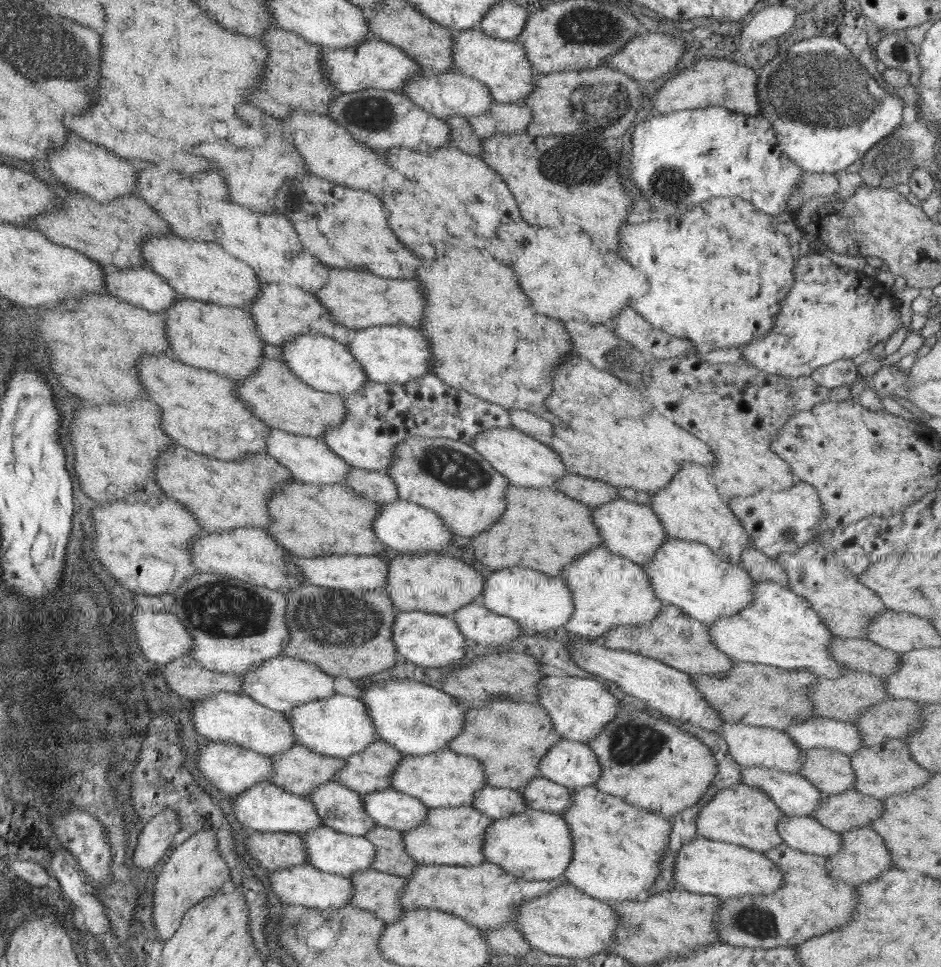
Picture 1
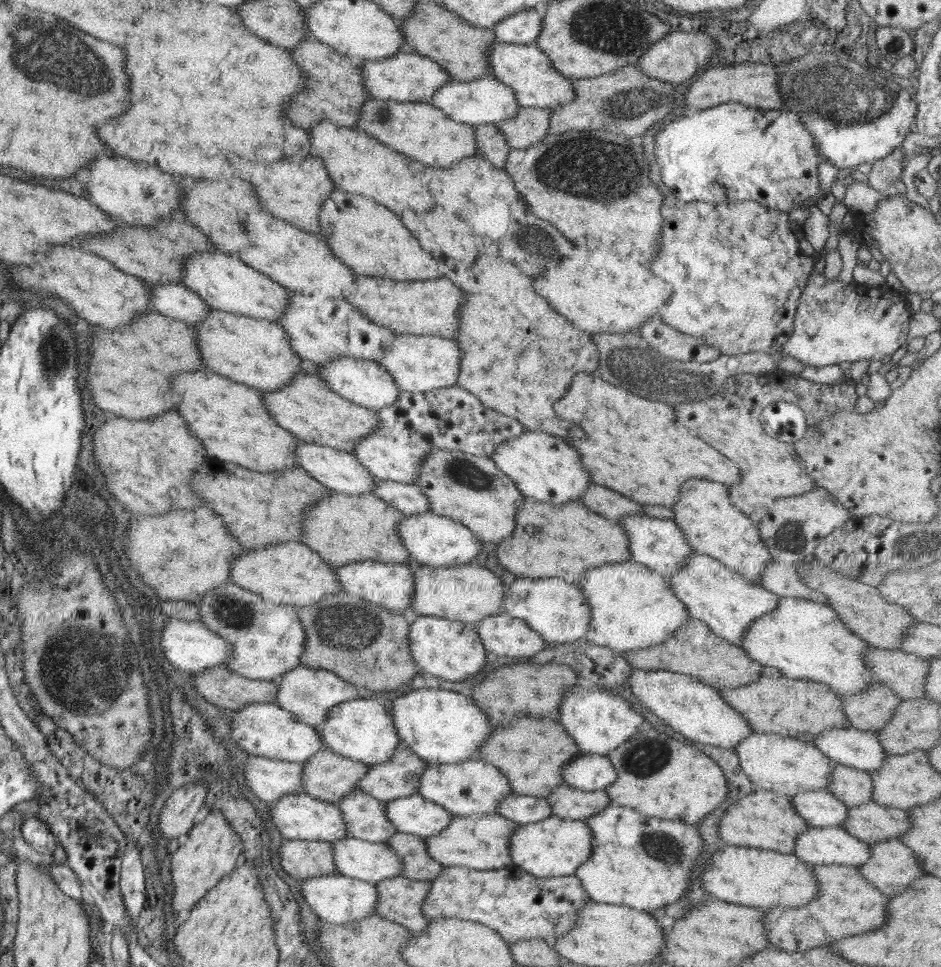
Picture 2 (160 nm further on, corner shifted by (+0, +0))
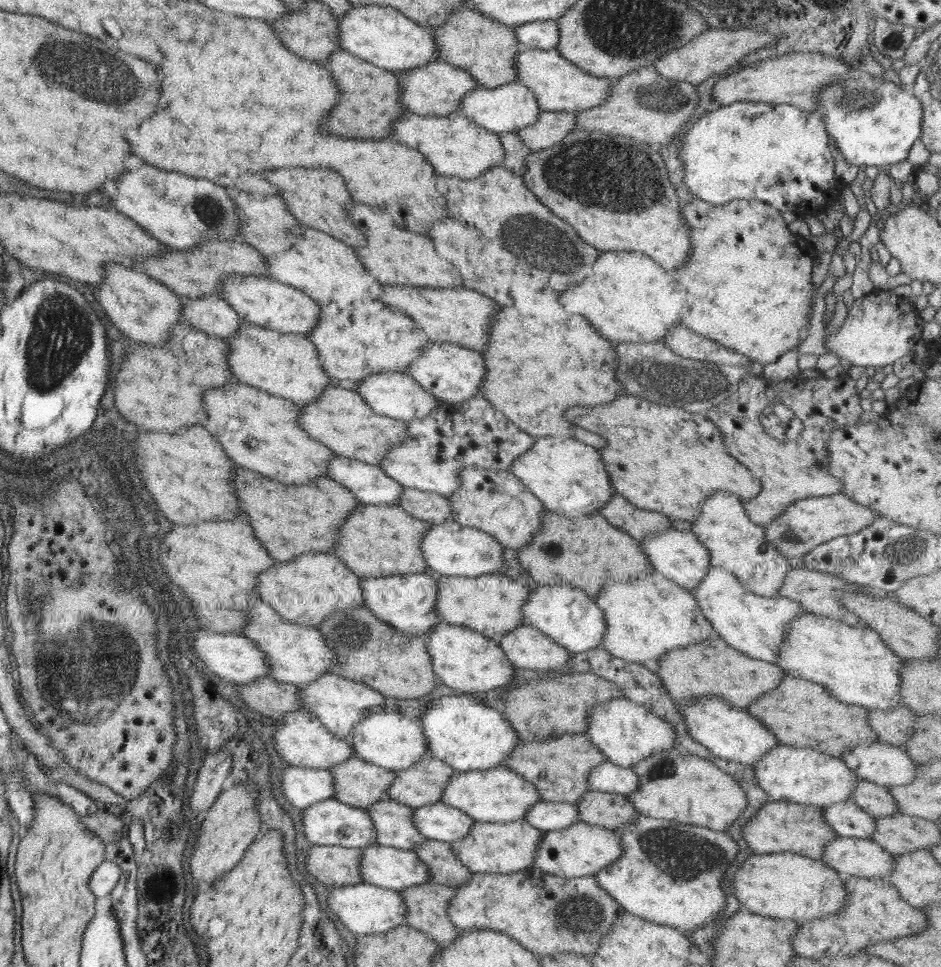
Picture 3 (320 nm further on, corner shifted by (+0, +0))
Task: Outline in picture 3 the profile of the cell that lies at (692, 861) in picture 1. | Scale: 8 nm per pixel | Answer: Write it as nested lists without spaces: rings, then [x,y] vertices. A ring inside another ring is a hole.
[[[784,852],[772,854],[753,853],[736,870],[732,880],[732,892],[736,894],[736,898],[742,903],[740,906],[754,914],[779,918],[780,920],[792,919],[799,924],[816,918],[822,918],[829,914],[839,914],[847,906],[847,902],[849,902],[849,894],[845,889],[844,876],[841,873],[830,868],[821,859],[814,860],[801,854]]]

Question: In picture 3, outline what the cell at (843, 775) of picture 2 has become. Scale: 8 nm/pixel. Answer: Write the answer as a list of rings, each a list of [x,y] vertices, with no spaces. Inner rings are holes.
[[[862,778],[854,787],[851,800],[873,817],[890,816],[900,812],[889,787],[874,784]]]

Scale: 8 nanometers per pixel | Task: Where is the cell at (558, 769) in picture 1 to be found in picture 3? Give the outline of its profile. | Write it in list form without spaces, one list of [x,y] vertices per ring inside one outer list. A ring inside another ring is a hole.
[[[608,760],[593,768],[587,781],[592,791],[625,796],[636,792],[641,786],[641,778],[633,768],[618,766]]]

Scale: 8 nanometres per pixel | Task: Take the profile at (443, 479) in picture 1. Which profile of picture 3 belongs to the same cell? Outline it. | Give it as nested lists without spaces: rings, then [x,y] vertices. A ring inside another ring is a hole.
[[[465,466],[461,469],[461,486],[452,493],[448,500],[451,502],[453,520],[464,526],[472,527],[487,531],[490,536],[493,536],[503,547],[519,549],[526,546],[537,533],[537,530],[542,528],[543,512],[545,506],[543,502],[534,496],[532,492],[526,488],[526,485],[510,470],[496,470],[480,468],[478,466]]]

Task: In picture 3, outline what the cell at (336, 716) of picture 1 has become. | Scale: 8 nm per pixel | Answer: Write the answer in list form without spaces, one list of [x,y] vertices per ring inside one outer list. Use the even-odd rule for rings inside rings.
[[[374,707],[374,709],[364,711],[363,719],[355,726],[351,736],[346,739],[354,747],[354,756],[363,761],[371,762],[391,771],[406,770],[430,754],[421,718],[408,718],[404,714],[392,714],[392,712],[386,712],[384,709],[385,707]]]

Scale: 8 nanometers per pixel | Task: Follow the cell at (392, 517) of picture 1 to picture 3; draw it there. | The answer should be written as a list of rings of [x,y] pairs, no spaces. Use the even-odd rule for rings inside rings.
[[[457,519],[433,524],[423,538],[422,549],[427,567],[446,577],[477,578],[502,572],[504,547],[487,531],[464,526]]]

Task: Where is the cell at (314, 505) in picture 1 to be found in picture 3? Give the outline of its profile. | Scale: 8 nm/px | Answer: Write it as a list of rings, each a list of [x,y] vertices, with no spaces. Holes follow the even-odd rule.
[[[363,504],[353,510],[347,521],[341,526],[339,540],[335,546],[334,555],[345,562],[344,566],[355,571],[360,578],[388,577],[390,575],[408,575],[424,572],[426,573],[427,561],[423,557],[423,538],[433,527],[431,522],[414,518],[402,507],[388,504]]]

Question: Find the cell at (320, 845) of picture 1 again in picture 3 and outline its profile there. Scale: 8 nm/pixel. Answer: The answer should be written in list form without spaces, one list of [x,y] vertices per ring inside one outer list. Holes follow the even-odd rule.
[[[376,844],[362,850],[362,855],[361,875],[368,884],[400,892],[431,880],[431,871],[410,850]]]

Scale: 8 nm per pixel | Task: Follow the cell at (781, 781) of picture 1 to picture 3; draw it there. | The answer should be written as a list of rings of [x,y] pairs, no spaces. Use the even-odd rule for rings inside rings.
[[[854,802],[822,807],[825,821],[842,837],[870,839],[875,831],[875,817]]]

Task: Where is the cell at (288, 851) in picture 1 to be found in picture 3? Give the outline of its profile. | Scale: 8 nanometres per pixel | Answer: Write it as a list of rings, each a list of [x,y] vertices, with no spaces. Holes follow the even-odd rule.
[[[311,846],[306,857],[306,868],[326,887],[344,888],[364,882],[360,861],[362,849],[340,846]]]

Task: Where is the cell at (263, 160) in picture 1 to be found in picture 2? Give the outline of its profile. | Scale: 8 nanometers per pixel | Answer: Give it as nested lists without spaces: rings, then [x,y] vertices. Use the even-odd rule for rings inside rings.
[[[294,158],[290,162],[274,161],[272,178],[260,180],[260,182],[254,180],[254,182],[256,182],[256,190],[260,194],[270,194],[270,192],[276,194],[274,198],[264,198],[264,196],[260,198],[266,212],[276,214],[276,218],[283,218],[286,223],[294,225],[302,232],[308,231],[312,234],[324,235],[324,227],[319,221],[320,210],[335,186],[320,158],[308,158],[304,162],[300,162],[300,158]]]

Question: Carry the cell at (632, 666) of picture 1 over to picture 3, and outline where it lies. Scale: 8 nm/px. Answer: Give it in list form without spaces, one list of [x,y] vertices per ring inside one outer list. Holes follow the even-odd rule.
[[[691,696],[682,703],[677,703],[677,711],[681,714],[682,719],[686,720],[686,726],[690,733],[690,742],[704,745],[711,754],[717,758],[724,760],[732,760],[743,765],[755,766],[759,760],[769,752],[772,748],[779,744],[779,740],[774,736],[771,730],[757,718],[754,718],[746,711],[734,709],[730,704],[726,703],[720,696]]]

